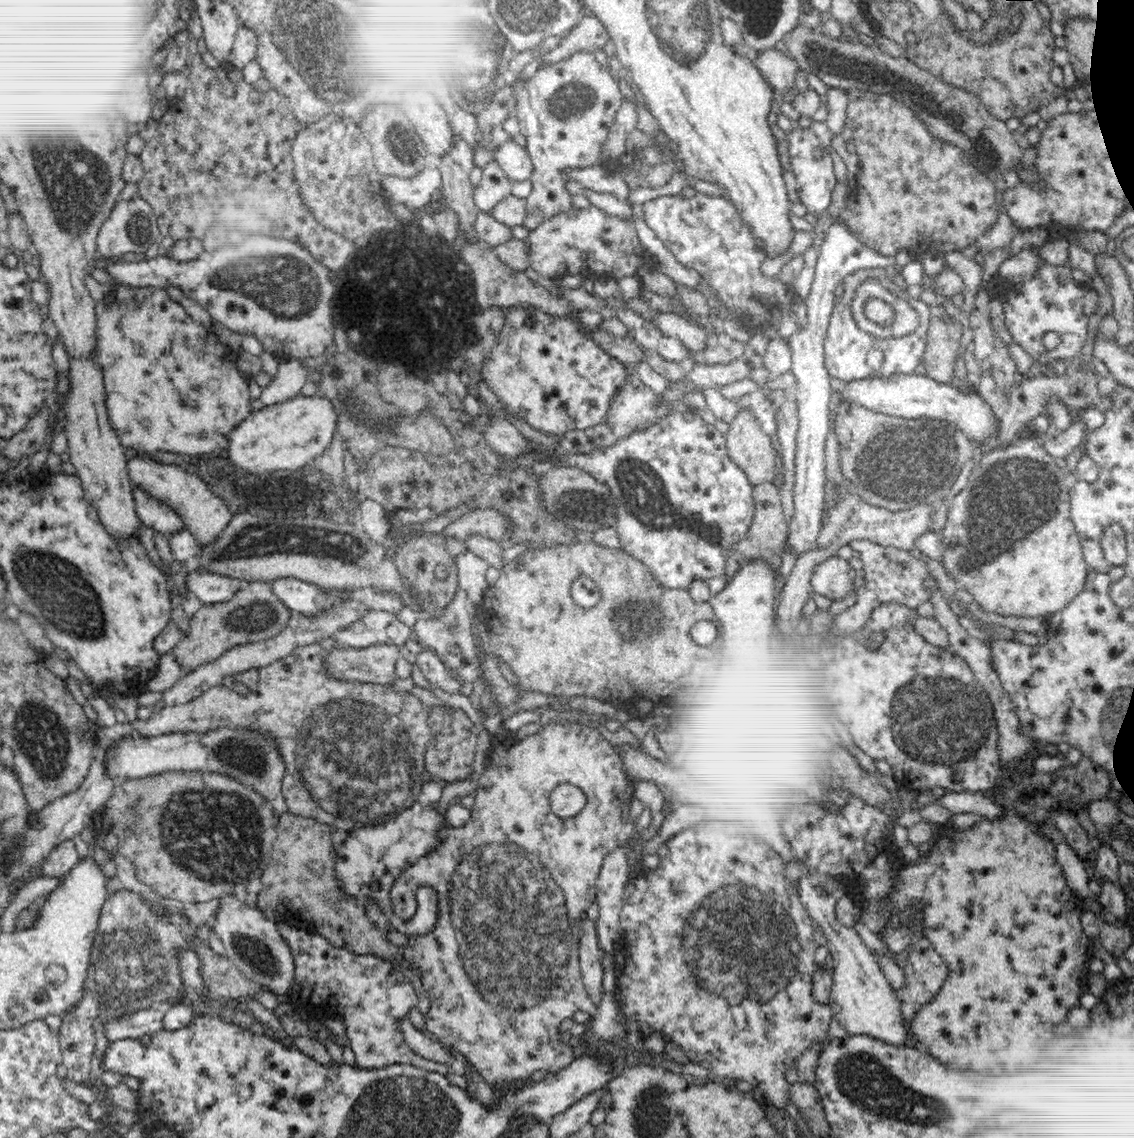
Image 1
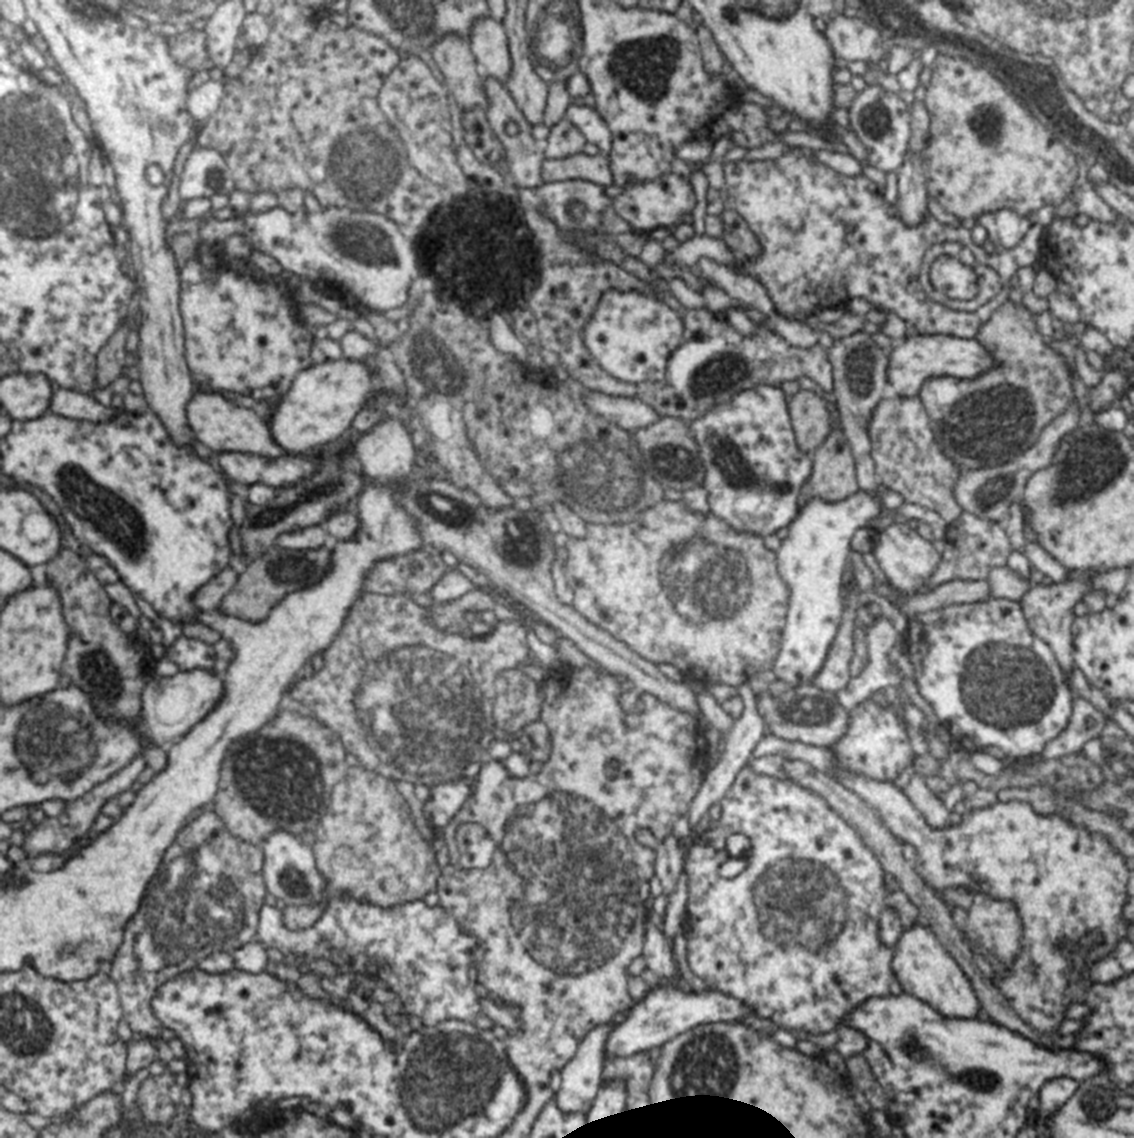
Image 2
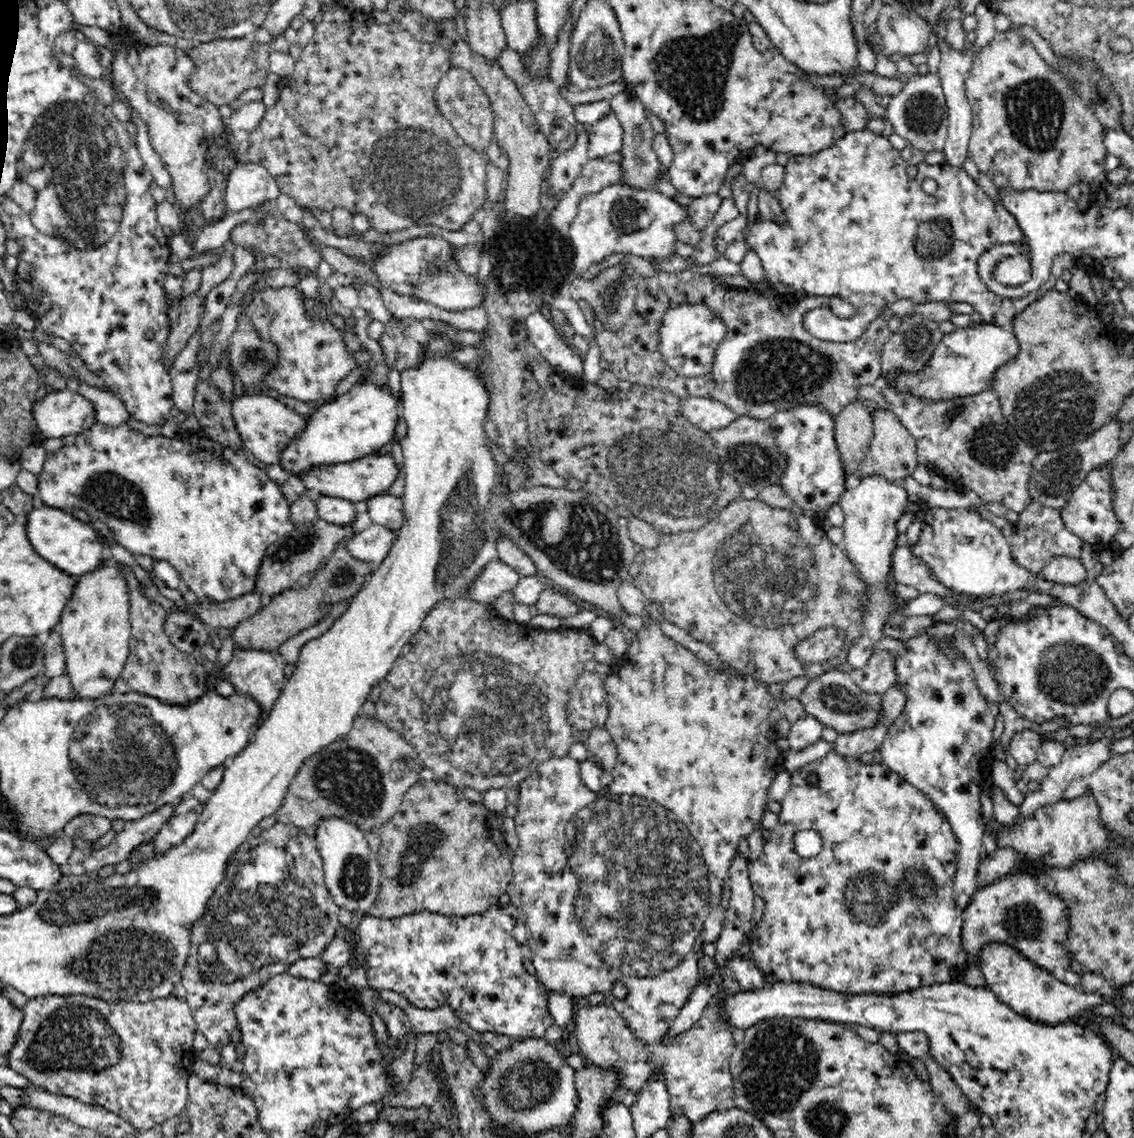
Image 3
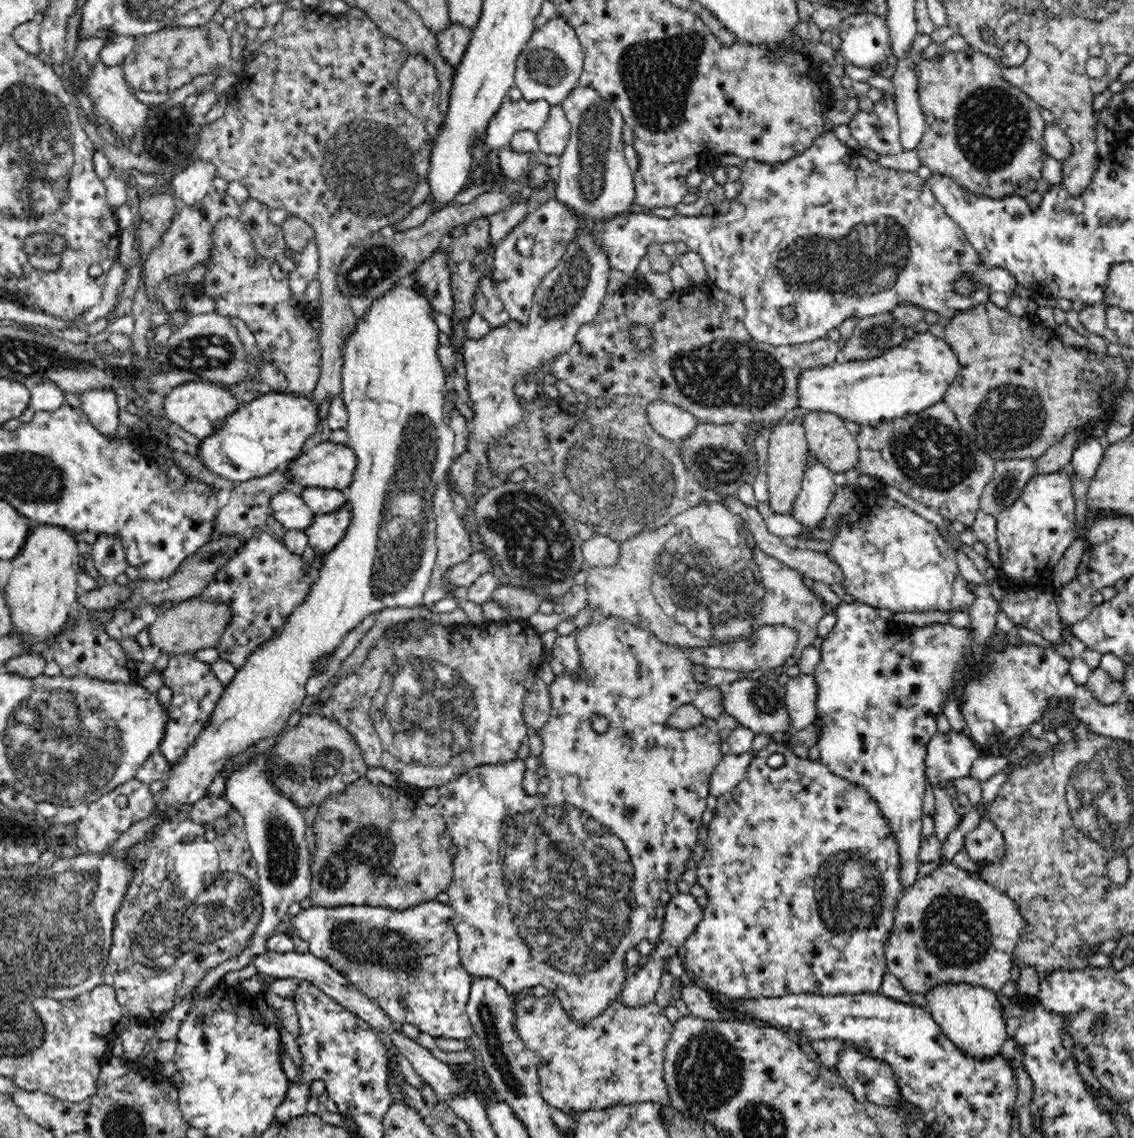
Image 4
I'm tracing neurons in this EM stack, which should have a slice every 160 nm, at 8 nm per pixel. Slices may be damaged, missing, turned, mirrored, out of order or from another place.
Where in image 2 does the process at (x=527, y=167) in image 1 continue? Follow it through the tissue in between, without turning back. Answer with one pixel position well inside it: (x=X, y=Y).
(x=596, y=132)

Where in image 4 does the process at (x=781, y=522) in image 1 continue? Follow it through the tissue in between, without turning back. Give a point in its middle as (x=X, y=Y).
(x=830, y=443)

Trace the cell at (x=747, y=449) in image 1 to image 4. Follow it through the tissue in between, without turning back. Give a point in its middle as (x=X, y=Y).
(x=788, y=452)

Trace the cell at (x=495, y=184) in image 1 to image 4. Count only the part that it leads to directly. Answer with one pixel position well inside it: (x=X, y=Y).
(x=555, y=135)

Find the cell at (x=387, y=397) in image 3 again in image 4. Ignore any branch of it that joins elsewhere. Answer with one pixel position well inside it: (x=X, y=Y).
(x=264, y=436)

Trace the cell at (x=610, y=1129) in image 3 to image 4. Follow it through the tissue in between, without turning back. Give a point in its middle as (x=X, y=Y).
(x=512, y=1068)

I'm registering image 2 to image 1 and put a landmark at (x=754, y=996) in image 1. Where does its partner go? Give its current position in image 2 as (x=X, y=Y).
(x=810, y=956)

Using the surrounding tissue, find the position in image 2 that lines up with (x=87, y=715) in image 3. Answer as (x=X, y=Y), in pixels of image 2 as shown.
(x=24, y=701)

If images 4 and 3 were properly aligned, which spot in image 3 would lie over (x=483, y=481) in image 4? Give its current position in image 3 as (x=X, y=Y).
(x=540, y=483)

